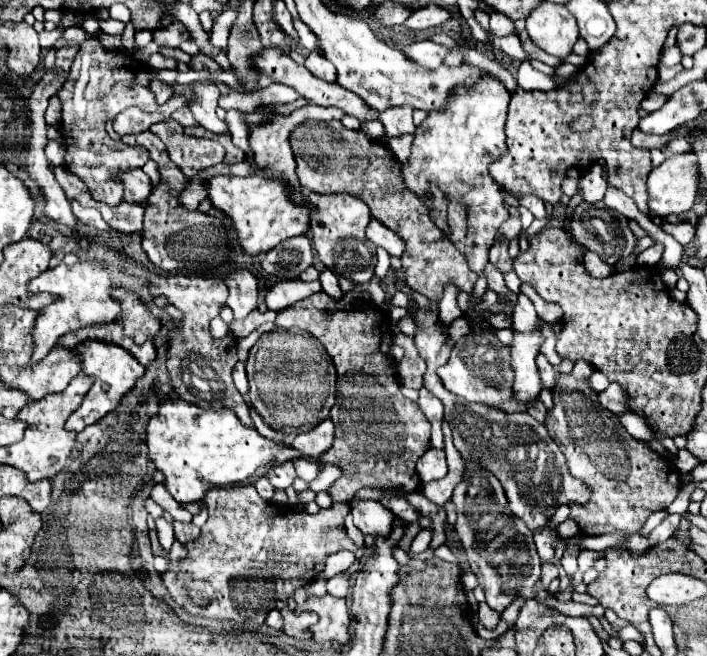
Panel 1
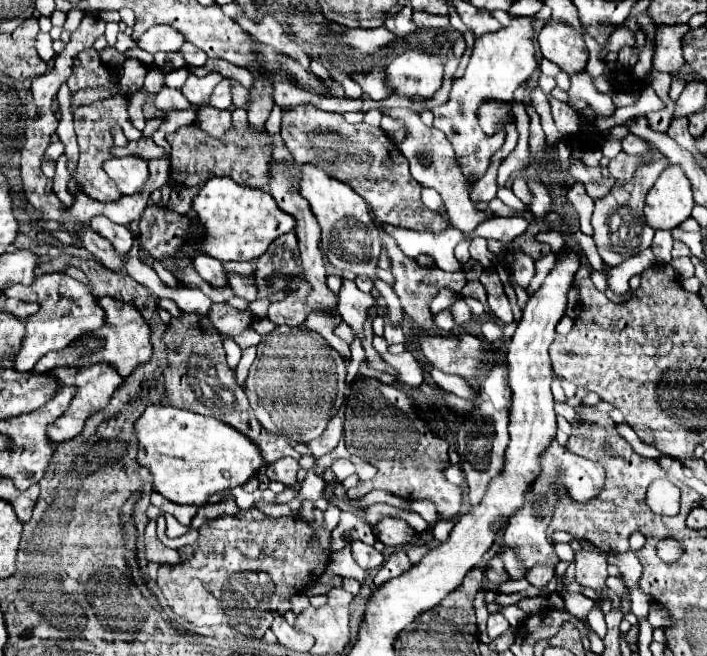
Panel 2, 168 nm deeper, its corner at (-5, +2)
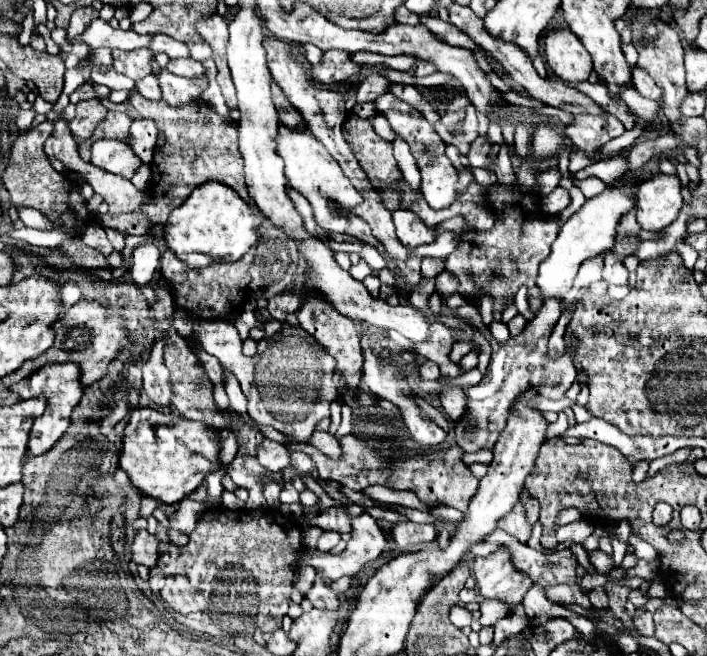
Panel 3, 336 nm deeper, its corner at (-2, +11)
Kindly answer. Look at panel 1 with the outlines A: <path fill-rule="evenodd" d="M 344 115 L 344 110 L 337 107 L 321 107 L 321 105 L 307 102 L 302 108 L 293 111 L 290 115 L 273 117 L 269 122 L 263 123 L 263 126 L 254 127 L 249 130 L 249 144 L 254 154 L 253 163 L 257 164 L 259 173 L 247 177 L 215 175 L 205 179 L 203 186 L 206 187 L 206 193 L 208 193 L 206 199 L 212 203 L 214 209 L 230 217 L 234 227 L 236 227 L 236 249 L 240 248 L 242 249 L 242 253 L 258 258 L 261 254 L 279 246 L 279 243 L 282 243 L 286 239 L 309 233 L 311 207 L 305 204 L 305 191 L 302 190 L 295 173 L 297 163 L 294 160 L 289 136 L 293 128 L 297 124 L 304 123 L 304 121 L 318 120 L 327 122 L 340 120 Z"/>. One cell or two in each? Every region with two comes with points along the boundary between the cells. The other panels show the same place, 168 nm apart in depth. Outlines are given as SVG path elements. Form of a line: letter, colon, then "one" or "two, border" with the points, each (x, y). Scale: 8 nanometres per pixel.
A: two, border (259, 173), (270, 178), (281, 179), (290, 189), (288, 197), (294, 203), (304, 204)

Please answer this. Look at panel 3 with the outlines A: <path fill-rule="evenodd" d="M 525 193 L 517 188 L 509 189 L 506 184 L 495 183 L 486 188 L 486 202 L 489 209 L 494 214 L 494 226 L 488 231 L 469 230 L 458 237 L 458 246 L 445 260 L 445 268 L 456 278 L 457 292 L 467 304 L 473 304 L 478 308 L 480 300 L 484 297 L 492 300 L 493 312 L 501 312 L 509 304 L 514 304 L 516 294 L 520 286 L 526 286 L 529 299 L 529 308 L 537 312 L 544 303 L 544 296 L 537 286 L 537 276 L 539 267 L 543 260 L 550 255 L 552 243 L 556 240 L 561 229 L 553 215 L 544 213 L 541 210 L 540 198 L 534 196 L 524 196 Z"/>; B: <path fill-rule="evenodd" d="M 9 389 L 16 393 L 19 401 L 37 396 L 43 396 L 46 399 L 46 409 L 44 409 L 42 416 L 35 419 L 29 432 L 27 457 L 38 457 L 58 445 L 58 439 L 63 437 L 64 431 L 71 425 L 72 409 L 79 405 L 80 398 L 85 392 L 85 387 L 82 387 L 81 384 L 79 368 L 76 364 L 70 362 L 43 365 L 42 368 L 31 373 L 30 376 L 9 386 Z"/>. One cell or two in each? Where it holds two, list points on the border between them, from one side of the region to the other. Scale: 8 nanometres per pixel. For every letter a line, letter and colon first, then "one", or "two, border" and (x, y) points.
A: one
B: one

